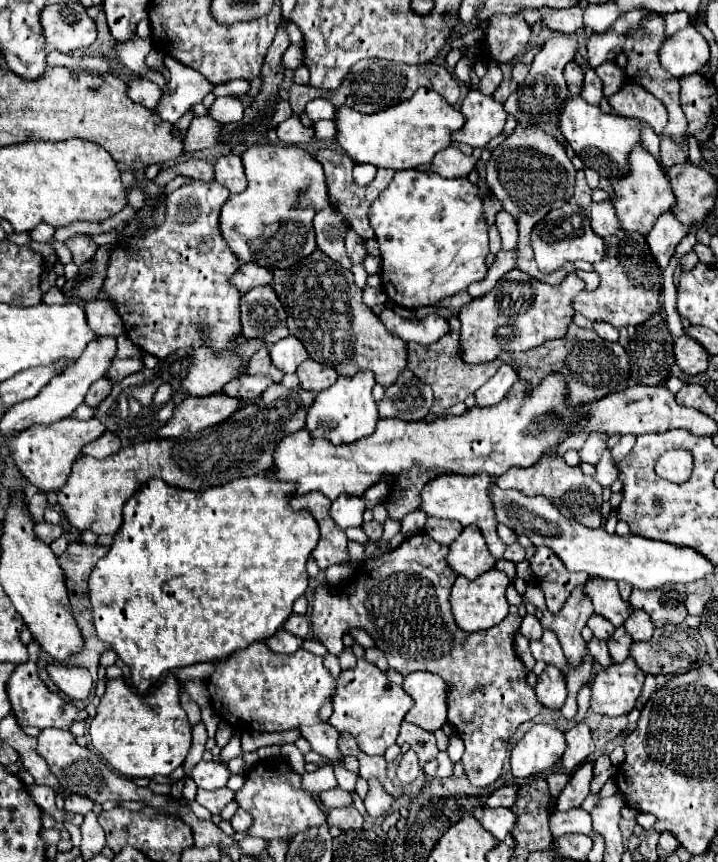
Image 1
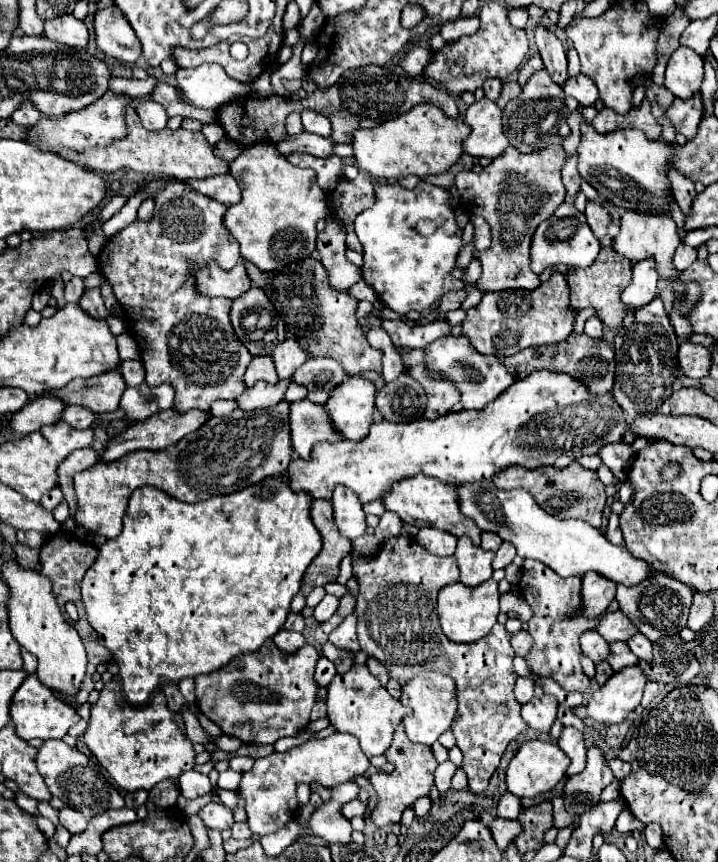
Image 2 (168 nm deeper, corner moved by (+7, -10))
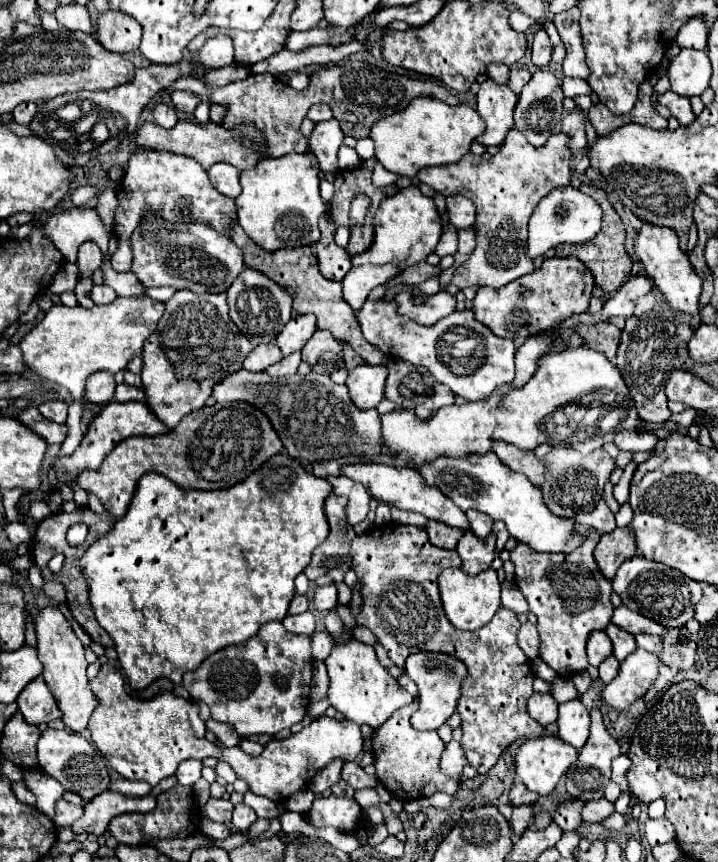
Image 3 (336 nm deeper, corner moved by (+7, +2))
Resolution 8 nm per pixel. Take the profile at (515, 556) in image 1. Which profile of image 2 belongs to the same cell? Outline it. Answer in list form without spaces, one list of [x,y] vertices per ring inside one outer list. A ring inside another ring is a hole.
[[[503,541],[501,547],[499,547],[499,551],[495,553],[493,569],[505,569],[505,567],[513,561],[513,557],[515,557],[515,549],[513,549],[513,545],[509,545],[507,541]]]

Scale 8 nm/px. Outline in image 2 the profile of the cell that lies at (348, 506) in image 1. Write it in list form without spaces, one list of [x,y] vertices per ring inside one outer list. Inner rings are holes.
[[[337,485],[333,491],[333,509],[335,509],[335,521],[341,533],[349,539],[357,539],[365,535],[365,513],[359,503],[359,497],[345,485]]]

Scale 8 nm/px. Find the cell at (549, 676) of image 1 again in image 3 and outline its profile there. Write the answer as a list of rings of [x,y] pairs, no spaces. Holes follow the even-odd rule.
[[[533,693],[527,701],[527,713],[545,727],[557,719],[557,701],[551,693]]]

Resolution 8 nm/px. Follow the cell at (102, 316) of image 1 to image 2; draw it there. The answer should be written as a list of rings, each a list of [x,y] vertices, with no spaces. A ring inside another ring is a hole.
[[[93,287],[93,289],[85,289],[83,295],[81,295],[81,301],[79,301],[81,309],[87,309],[91,317],[107,317],[107,309],[103,305],[103,297],[101,297],[101,291],[99,287]]]

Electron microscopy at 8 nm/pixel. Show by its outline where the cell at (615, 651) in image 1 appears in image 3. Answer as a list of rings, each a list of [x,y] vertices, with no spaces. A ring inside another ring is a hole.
[[[609,625],[605,629],[605,633],[609,635],[611,643],[613,643],[613,655],[617,657],[617,661],[623,661],[629,653],[633,653],[637,647],[635,647],[635,637],[625,633],[623,629],[619,629],[617,625]]]

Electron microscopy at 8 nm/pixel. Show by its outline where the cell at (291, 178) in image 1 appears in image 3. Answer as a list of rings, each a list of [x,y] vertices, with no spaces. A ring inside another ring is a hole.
[[[291,153],[281,159],[259,159],[255,167],[241,171],[241,195],[235,199],[237,221],[243,231],[265,251],[285,247],[303,247],[319,241],[317,219],[327,211],[319,197],[317,157],[309,153]]]

